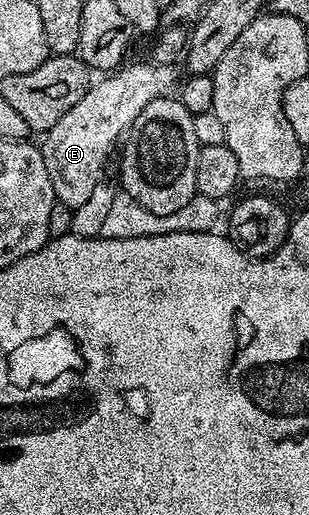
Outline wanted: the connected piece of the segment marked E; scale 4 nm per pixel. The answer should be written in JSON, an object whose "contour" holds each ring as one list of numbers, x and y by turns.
{"contour":[[148,59,127,65,89,85,86,95,43,134,40,150,46,159,46,171,50,171,50,183,54,183,56,200,74,211,80,211,95,195,104,177,104,164,112,153,112,144,132,128,134,119,146,111,146,103,169,96,182,81,180,65,154,65]]}

